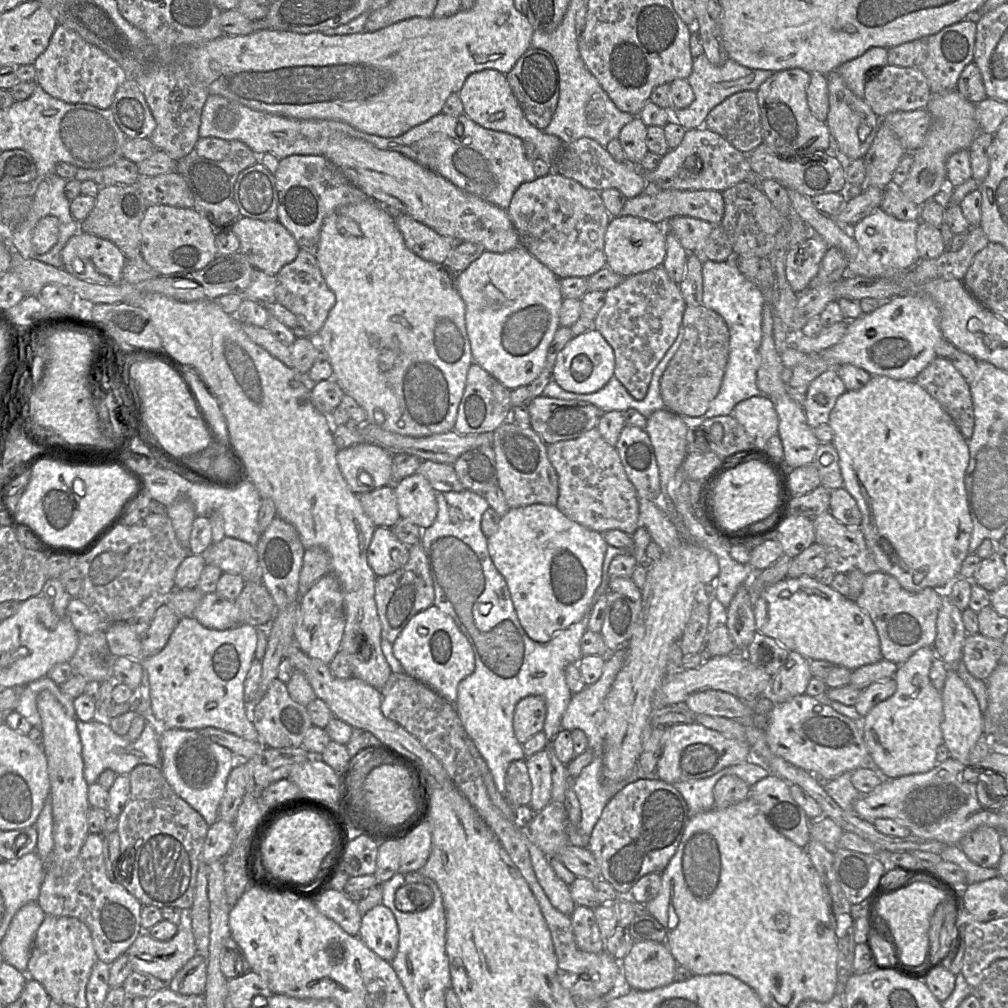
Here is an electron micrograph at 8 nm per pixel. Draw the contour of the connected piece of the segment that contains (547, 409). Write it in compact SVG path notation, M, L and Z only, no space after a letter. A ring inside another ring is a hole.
M545 396L530 399L527 407L530 427L547 445L583 435L597 426L604 413L588 402Z

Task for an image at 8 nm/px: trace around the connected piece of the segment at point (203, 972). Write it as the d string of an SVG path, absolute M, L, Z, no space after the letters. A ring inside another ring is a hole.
M196 955L191 958L168 982L168 987L182 995L203 995L206 987L208 958Z

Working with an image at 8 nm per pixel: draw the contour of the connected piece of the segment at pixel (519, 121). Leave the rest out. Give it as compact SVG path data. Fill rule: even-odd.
M495 69L474 72L466 78L458 94L463 103L463 113L471 120L484 128L506 132L531 142L537 150L537 158L550 164L554 170L554 163L564 144L559 137L545 133L527 120L505 74Z

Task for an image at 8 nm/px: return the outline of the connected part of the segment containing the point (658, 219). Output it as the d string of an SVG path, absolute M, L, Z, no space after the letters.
M662 189L656 195L640 194L626 199L619 216L634 216L664 225L667 220L677 216L689 216L719 225L724 216L724 198L722 192L716 190L677 190Z

